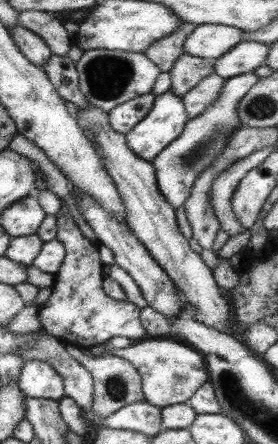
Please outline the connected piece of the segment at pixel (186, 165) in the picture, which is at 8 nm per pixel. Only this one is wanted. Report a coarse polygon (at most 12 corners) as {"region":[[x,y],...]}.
{"region":[[253,72],[225,79],[150,162],[173,210],[241,125]]}

